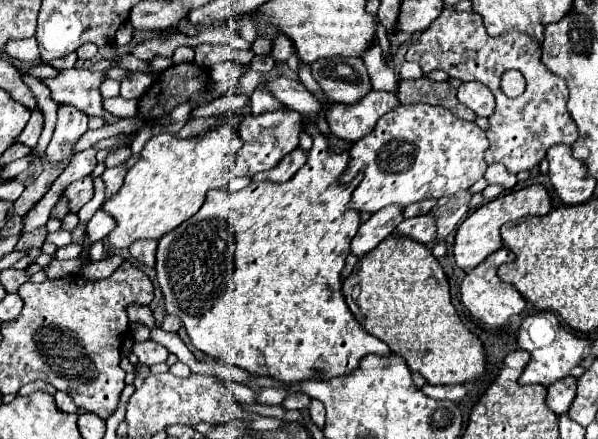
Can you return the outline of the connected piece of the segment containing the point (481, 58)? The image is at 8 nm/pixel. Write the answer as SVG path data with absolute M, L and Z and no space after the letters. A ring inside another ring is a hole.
M444 9L432 27L408 47L406 61L418 63L424 73L442 69L460 81L480 81L494 93L496 109L494 115L488 117L490 127L486 129L490 147L486 149L484 159L488 165L502 163L512 173L530 171L540 165L548 147L558 143L572 145L578 139L578 127L566 109L568 89L564 79L546 69L538 43L524 33L510 31L500 37L490 37L478 13ZM508 69L518 69L526 77L526 91L516 99L506 97L500 89L500 75Z

